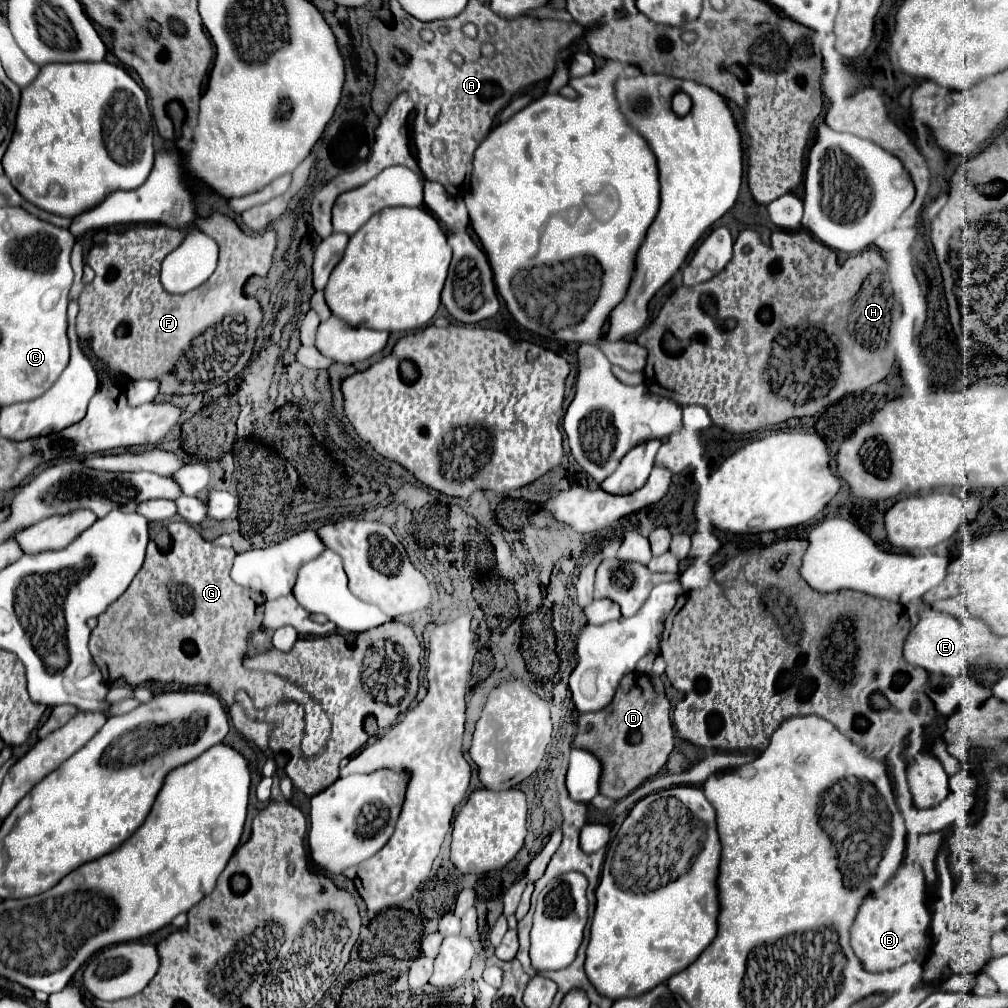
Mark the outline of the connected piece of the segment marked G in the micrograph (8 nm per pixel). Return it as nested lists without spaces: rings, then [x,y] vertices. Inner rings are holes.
[[[171,522],[169,534],[173,540],[173,546],[169,550],[159,550],[155,542],[149,544],[147,560],[143,568],[139,570],[139,576],[131,582],[127,592],[107,608],[107,612],[99,618],[97,628],[91,632],[89,650],[93,660],[99,664],[103,678],[107,682],[115,682],[117,678],[123,678],[127,684],[141,684],[147,680],[161,680],[161,682],[179,682],[179,684],[205,684],[211,686],[215,694],[219,694],[227,706],[233,704],[233,696],[237,690],[245,690],[257,708],[267,708],[281,698],[295,698],[297,702],[305,704],[307,708],[307,730],[303,736],[303,752],[305,756],[315,756],[323,750],[329,734],[331,734],[331,720],[321,710],[317,702],[313,702],[301,688],[291,686],[283,678],[265,672],[251,672],[243,668],[241,660],[247,652],[247,638],[253,630],[261,628],[263,612],[257,616],[257,602],[251,598],[251,590],[235,584],[231,580],[231,566],[233,556],[237,552],[233,548],[215,546],[189,526],[187,522]]]

